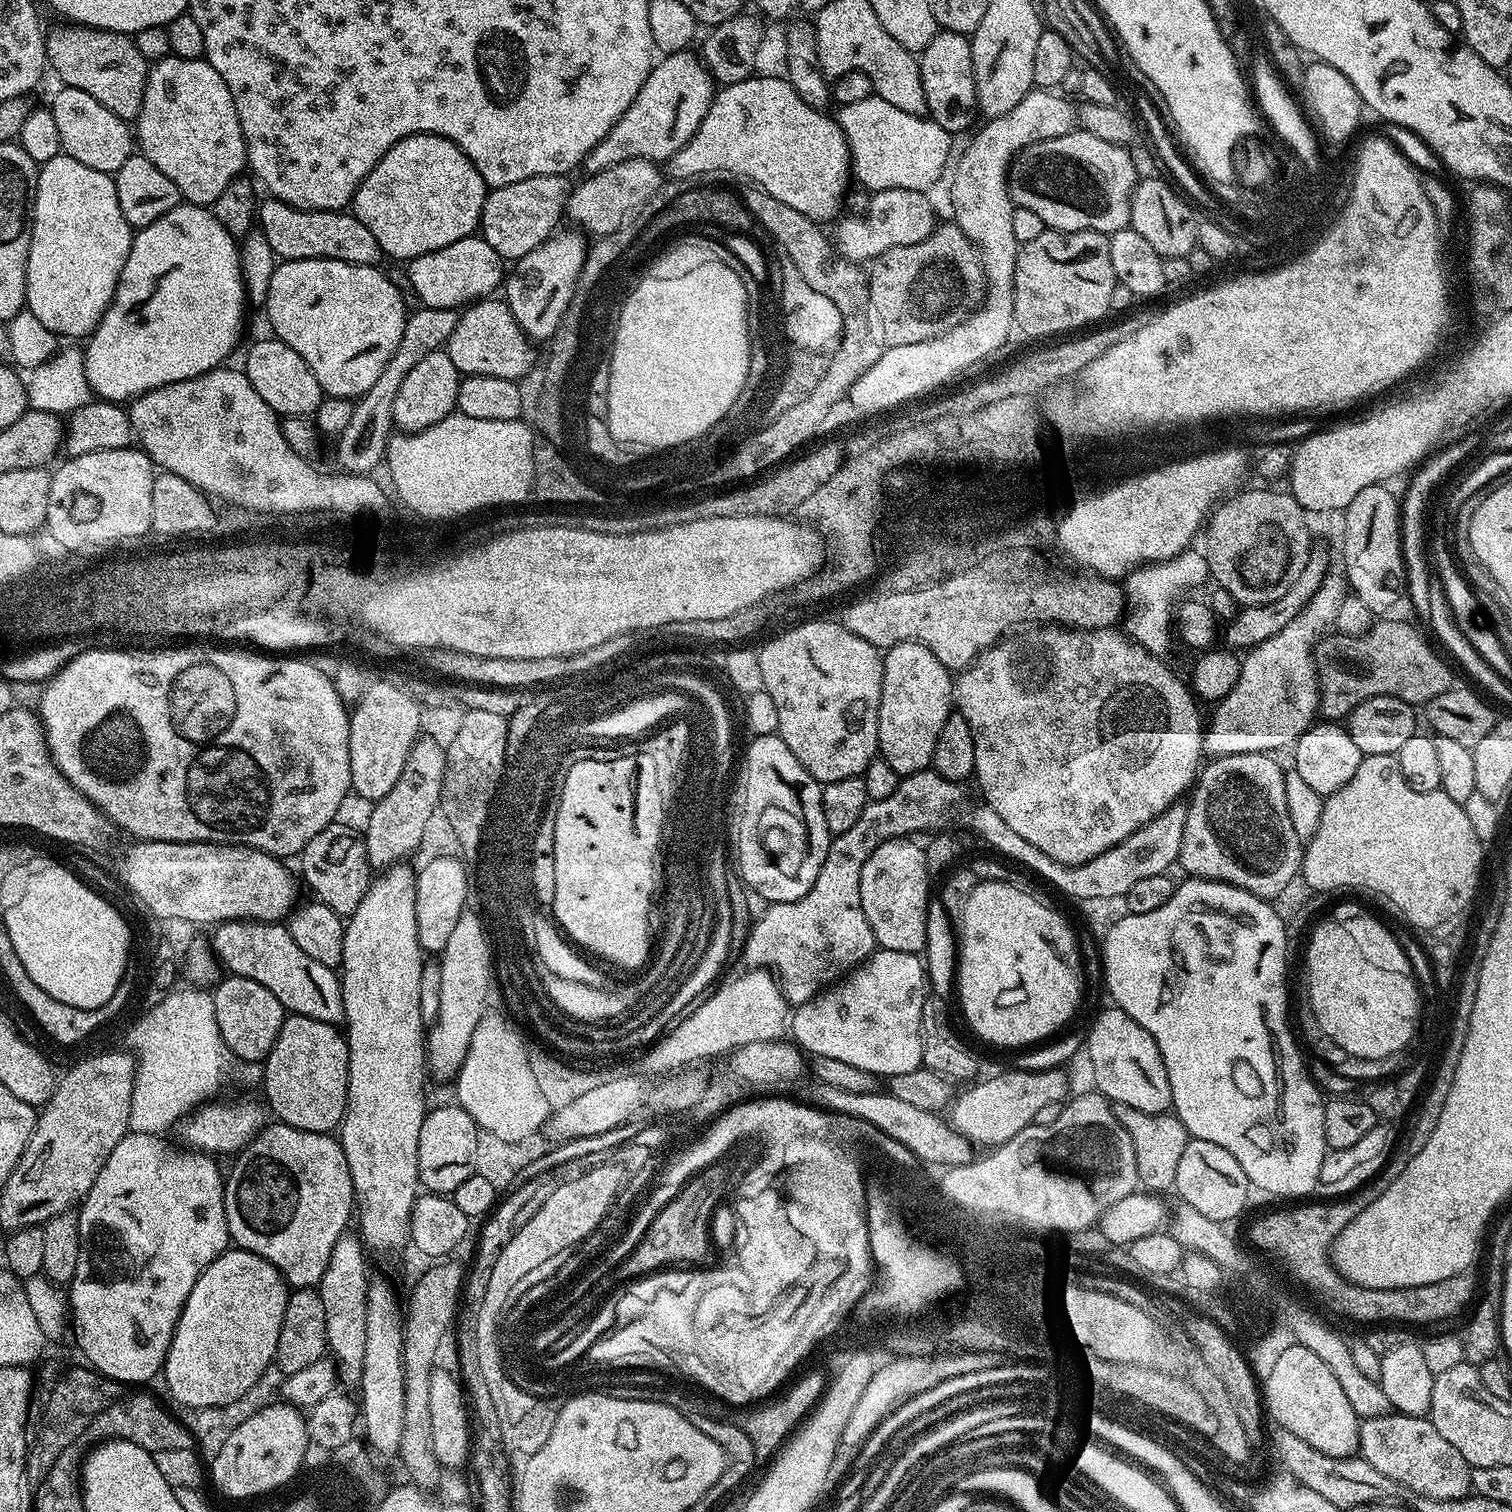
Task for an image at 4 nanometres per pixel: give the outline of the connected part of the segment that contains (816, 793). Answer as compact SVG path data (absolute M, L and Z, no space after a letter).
M779 734L749 739L744 752L744 805L740 808L740 829L736 832L736 860L744 883L764 902L795 902L814 886L822 862L826 862L830 833L826 814L822 814L821 783L804 769L802 762L790 754L790 746Z

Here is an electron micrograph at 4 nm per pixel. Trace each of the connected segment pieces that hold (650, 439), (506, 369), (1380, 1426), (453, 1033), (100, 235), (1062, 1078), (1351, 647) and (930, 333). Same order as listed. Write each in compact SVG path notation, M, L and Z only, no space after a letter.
M717 267L700 268L691 275L684 275L681 279L646 281L641 279L636 289L626 298L623 308L619 312L619 320L616 323L616 335L611 344L608 392L608 421L609 432L616 442L621 445L641 444L644 448L656 448L655 450L667 450L676 448L679 444L688 444L691 440L698 440L704 433L712 429L734 406L734 398L742 394L742 386L746 382L747 371L750 370L752 336L748 332L749 298L746 292L741 292L740 279L732 274L732 270Z
M485 298L475 301L460 312L458 326L454 326L454 334L450 334L446 351L450 362L464 376L489 376L490 378L506 378L517 382L523 381L523 376L532 368L532 363L537 363L538 352L534 349L533 341L520 329L518 322L514 322L514 314L510 314L507 304L500 298Z
M1397 1411L1387 1412L1385 1416L1375 1416L1363 1421L1360 1426L1359 1455L1374 1470L1394 1478L1402 1486L1412 1491L1413 1496L1426 1498L1462 1498L1472 1492L1472 1468L1438 1434L1431 1419L1425 1416L1404 1416Z
M466 910L460 915L443 952L439 953L438 963L442 974L442 994L438 994L438 1018L426 1032L426 1068L438 1079L452 1082L460 1073L462 1062L466 1062L466 1054L470 1050L470 1038L474 1038L474 1026L478 1026L478 1022L486 1016L484 1007L488 1004L488 991L494 988L493 945L490 943L483 919L475 911Z
M63 154L39 165L26 270L26 308L57 337L91 336L114 298L120 271L132 249L133 235L134 229L126 222L122 206L118 206L116 181L109 173L90 170L90 166L82 166L82 162L74 162L74 158Z
M1063 1067L1041 1072L1011 1070L1000 1072L989 1080L973 1083L957 1095L950 1105L950 1123L957 1132L967 1136L973 1145L999 1146L1006 1143L1018 1130L1032 1123L1034 1114L1049 1102L1061 1102L1069 1095L1068 1073Z
M1380 618L1373 623L1370 630L1366 630L1366 634L1361 636L1342 636L1339 634L1328 634L1317 643L1314 649L1314 659L1316 662L1316 675L1320 677L1320 706L1318 709L1319 715L1328 722L1343 721L1354 709L1362 702L1366 702L1370 698L1378 698L1379 696L1393 696L1402 702L1411 704L1413 706L1423 706L1434 698L1438 698L1438 694L1442 694L1447 688L1453 687L1454 680L1452 680L1452 672L1448 669L1448 664L1435 652L1434 649L1428 645L1428 640L1415 628L1412 624L1407 624L1404 620L1384 620L1388 618Z
M955 222L947 223L937 223L922 242L888 248L881 256L871 261L872 272L867 273L869 301L872 303L871 334L874 342L880 343L883 349L936 340L943 332L948 332L964 323L977 308L983 305L986 281L980 253L972 245L970 238L962 234L962 230Z

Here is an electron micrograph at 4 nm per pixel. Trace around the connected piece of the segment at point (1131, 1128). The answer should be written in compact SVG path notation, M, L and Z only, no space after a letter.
M1113 1104L1112 1109L1118 1122L1122 1122L1126 1134L1130 1134L1139 1187L1152 1194L1171 1193L1178 1178L1178 1161L1182 1159L1182 1150L1186 1150L1190 1139L1186 1126L1175 1114L1168 1112L1146 1114L1125 1104Z

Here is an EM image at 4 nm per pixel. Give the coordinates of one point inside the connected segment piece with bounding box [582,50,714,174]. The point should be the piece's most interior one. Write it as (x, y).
(677, 94)

